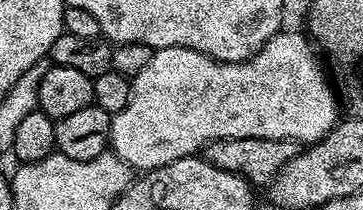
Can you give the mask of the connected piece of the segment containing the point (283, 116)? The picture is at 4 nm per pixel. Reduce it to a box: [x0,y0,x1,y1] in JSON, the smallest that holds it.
[109,31,340,173]

